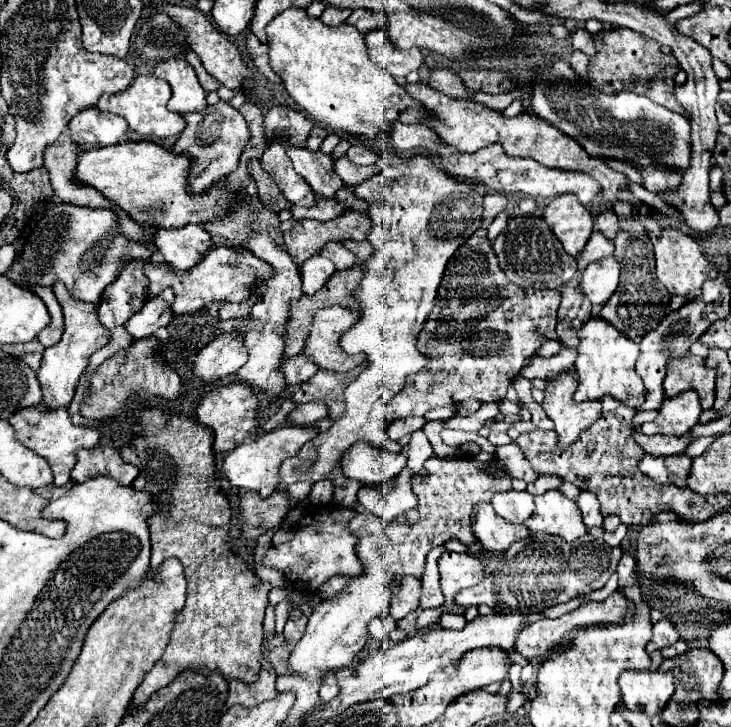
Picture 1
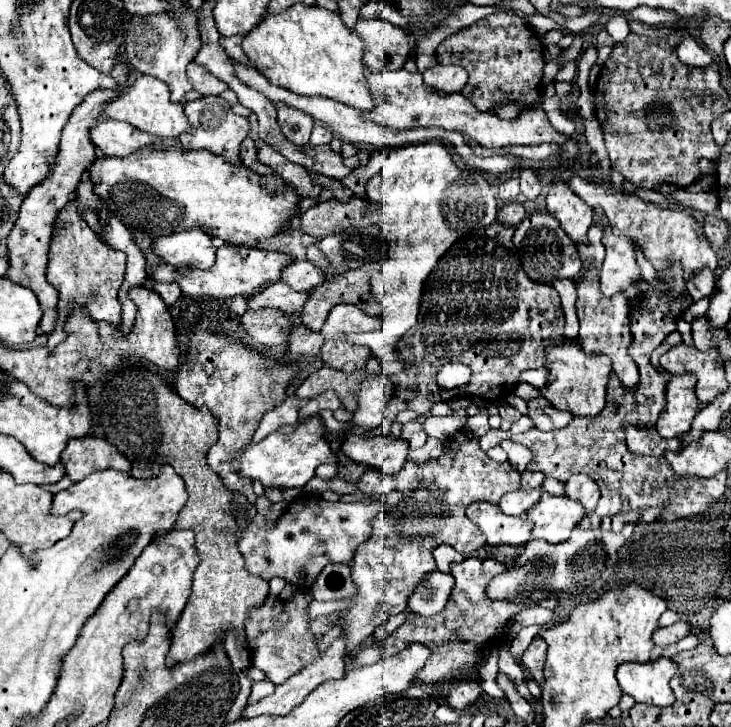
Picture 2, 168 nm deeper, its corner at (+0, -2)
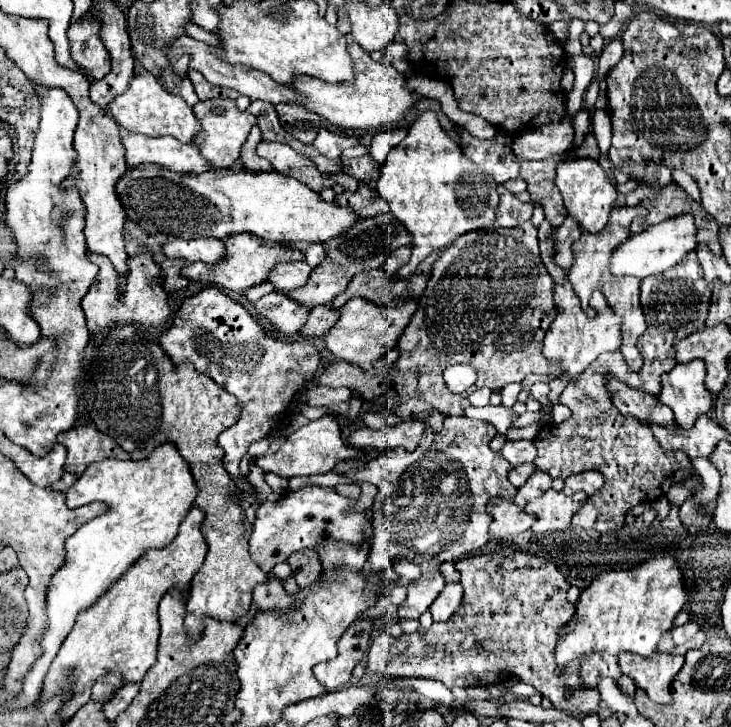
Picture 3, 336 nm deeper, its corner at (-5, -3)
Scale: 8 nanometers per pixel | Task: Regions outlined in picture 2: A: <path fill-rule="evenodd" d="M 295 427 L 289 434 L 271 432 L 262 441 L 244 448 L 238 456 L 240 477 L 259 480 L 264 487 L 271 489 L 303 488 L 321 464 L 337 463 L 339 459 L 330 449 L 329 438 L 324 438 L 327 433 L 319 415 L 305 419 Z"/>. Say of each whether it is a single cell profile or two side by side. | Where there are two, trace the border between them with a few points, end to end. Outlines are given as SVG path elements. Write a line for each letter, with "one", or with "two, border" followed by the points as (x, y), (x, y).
A: one

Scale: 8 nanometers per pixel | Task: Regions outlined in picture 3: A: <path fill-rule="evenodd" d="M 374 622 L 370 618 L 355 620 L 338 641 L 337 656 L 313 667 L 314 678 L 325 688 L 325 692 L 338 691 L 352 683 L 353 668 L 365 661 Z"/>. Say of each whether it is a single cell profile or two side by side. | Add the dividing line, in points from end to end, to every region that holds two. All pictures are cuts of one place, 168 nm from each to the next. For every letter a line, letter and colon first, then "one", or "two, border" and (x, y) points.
A: one

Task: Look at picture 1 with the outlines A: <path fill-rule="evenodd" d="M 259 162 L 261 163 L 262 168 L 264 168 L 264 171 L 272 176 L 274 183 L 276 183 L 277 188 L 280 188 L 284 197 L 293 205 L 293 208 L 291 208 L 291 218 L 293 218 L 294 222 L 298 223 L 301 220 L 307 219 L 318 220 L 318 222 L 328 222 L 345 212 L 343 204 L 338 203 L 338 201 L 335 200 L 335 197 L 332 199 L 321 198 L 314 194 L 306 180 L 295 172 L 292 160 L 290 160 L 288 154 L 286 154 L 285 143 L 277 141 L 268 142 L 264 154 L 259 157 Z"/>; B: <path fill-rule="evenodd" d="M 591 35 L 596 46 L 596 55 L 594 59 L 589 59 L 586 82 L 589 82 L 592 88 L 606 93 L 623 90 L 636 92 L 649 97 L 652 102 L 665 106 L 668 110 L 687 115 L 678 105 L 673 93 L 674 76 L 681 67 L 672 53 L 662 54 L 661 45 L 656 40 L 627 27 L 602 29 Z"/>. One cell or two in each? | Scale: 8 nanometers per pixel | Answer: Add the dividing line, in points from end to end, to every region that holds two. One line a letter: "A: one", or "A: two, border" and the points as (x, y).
A: two, border (317, 197), (316, 203), (311, 207), (293, 207)
B: one

